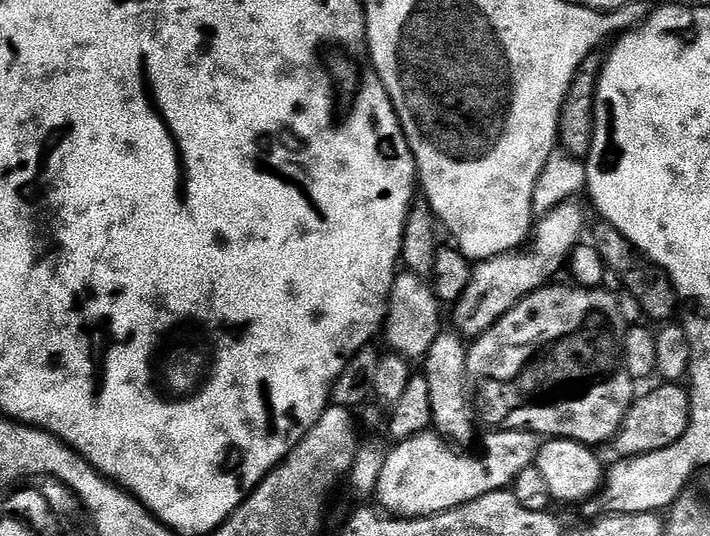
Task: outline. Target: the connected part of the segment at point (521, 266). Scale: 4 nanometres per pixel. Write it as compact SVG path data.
M567 200L547 216L539 217L535 221L527 250L507 252L479 261L473 267L472 281L470 286L466 286L466 294L462 294L462 298L451 309L451 327L465 338L475 338L490 330L490 326L494 326L494 322L514 310L518 302L525 300L532 292L551 285L559 277L556 275L559 274L560 267L569 263L572 252L581 243L580 235L583 232L585 235L584 208L576 200Z

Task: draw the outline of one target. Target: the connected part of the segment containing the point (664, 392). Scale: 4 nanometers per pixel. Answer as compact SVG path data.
M664 382L659 386L661 388L652 388L645 396L643 393L633 400L615 440L610 444L610 448L617 452L617 457L645 456L654 450L666 450L666 446L674 446L674 442L686 434L692 421L689 389L676 382Z

